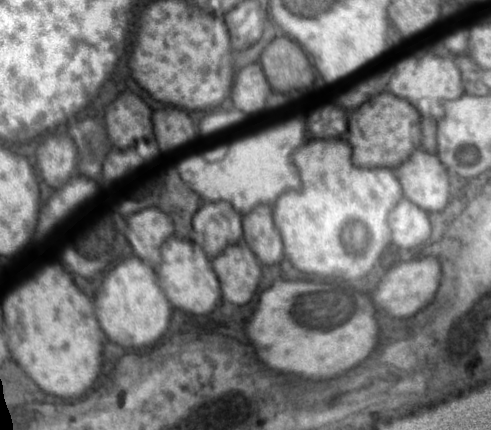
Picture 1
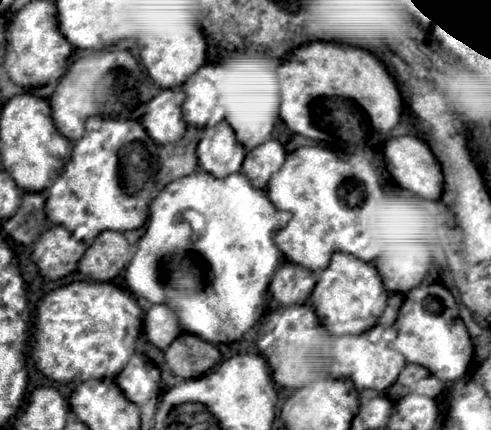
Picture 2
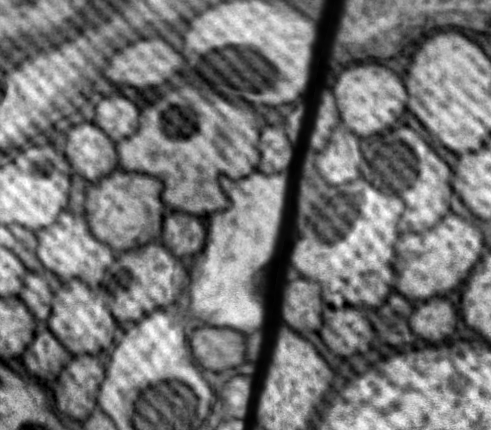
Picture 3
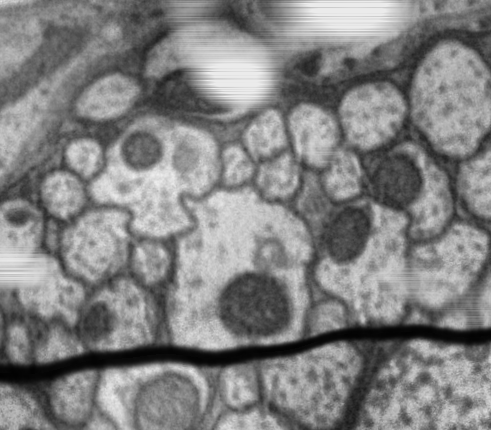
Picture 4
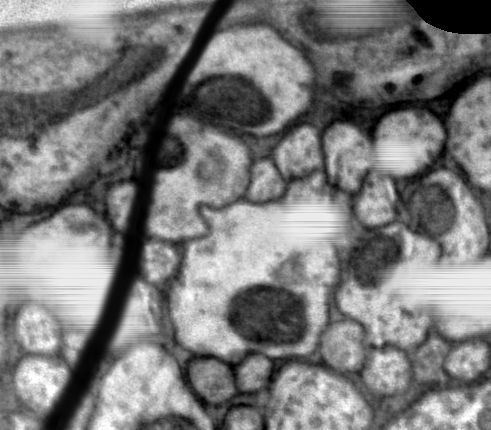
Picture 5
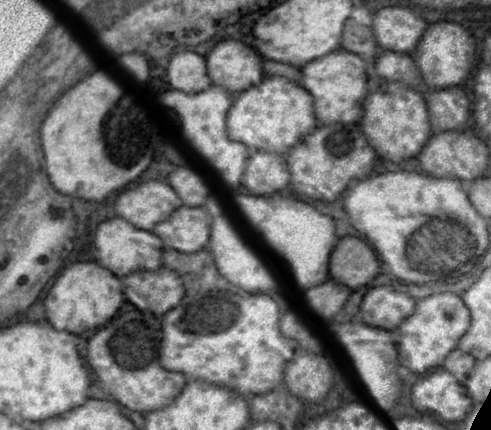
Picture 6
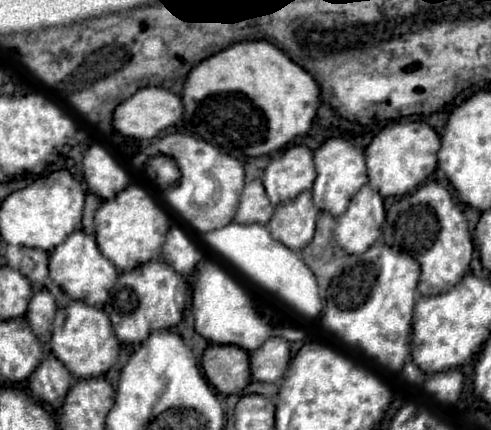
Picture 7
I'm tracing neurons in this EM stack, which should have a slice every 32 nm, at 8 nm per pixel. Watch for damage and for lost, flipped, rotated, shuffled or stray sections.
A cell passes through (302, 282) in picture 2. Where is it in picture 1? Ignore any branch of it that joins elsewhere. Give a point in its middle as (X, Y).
(327, 122)

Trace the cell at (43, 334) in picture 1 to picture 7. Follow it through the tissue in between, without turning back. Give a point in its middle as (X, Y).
(486, 147)

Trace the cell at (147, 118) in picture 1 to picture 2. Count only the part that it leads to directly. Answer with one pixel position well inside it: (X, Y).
(55, 253)

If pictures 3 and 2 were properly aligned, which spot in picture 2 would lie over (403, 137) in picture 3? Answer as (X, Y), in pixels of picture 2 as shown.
(125, 63)

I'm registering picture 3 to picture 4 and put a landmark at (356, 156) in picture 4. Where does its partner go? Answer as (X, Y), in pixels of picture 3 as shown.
(354, 139)

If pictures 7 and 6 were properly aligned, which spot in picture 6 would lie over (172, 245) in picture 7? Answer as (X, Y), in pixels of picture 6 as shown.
(269, 161)

